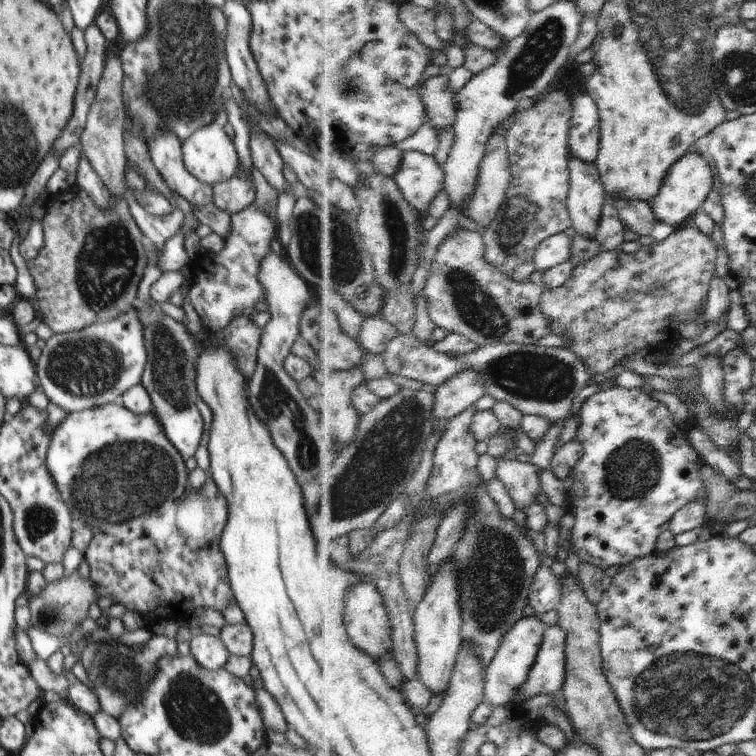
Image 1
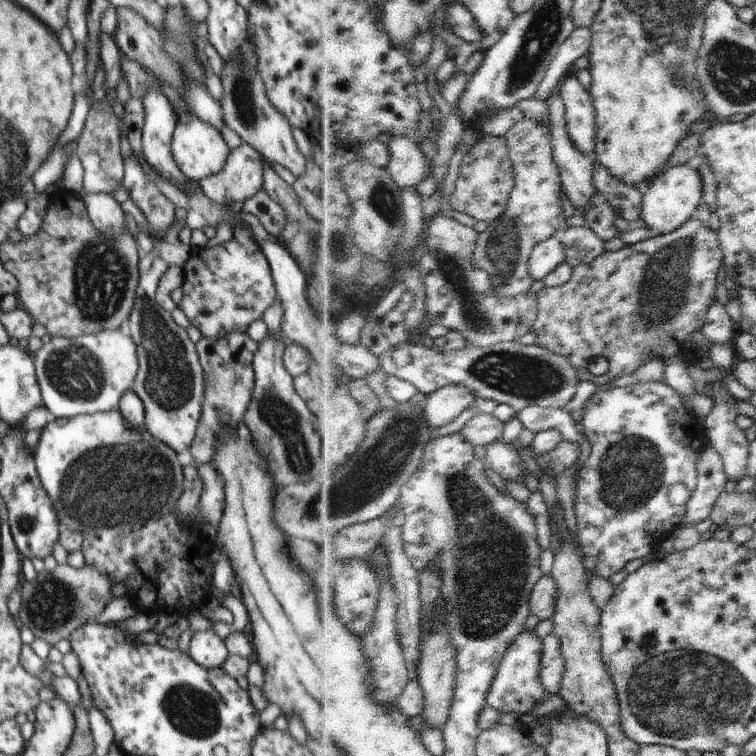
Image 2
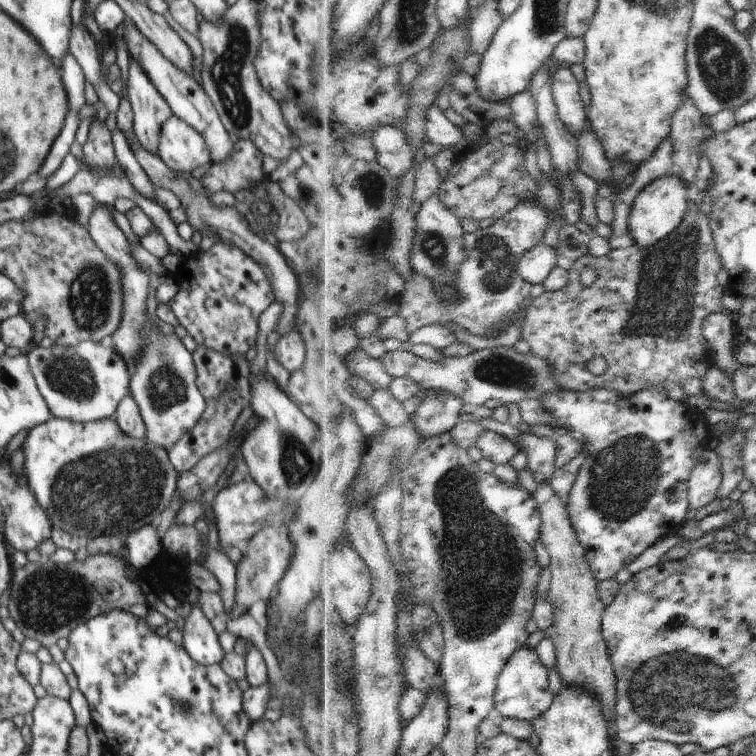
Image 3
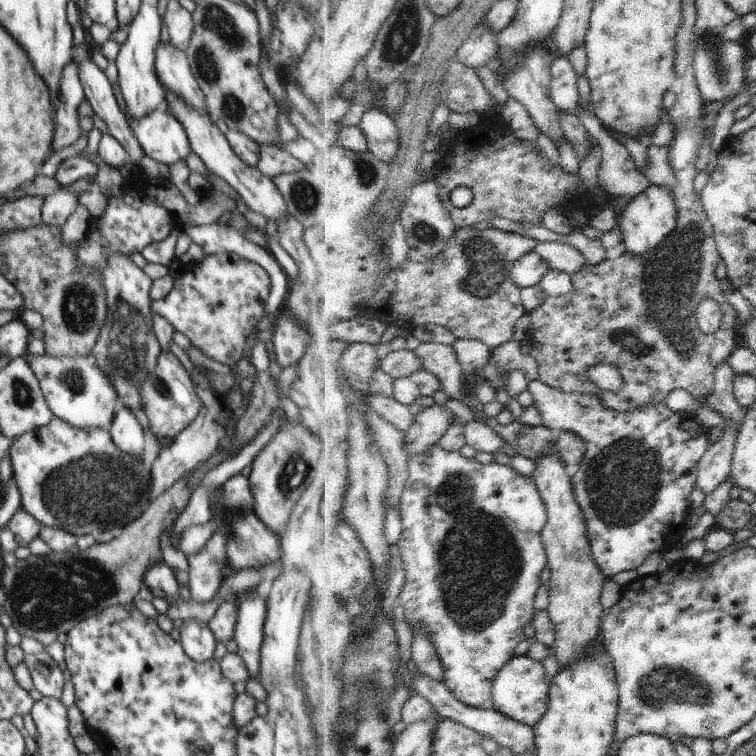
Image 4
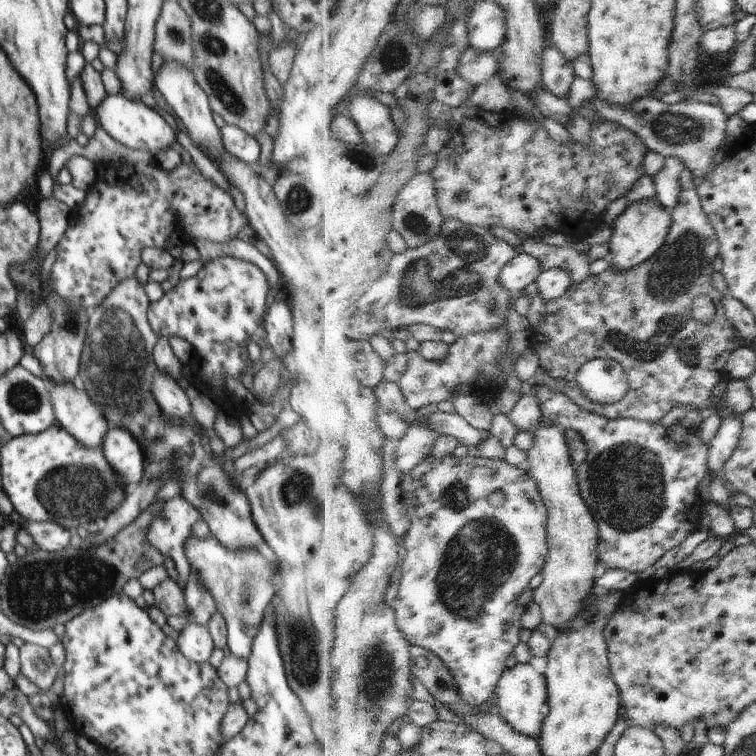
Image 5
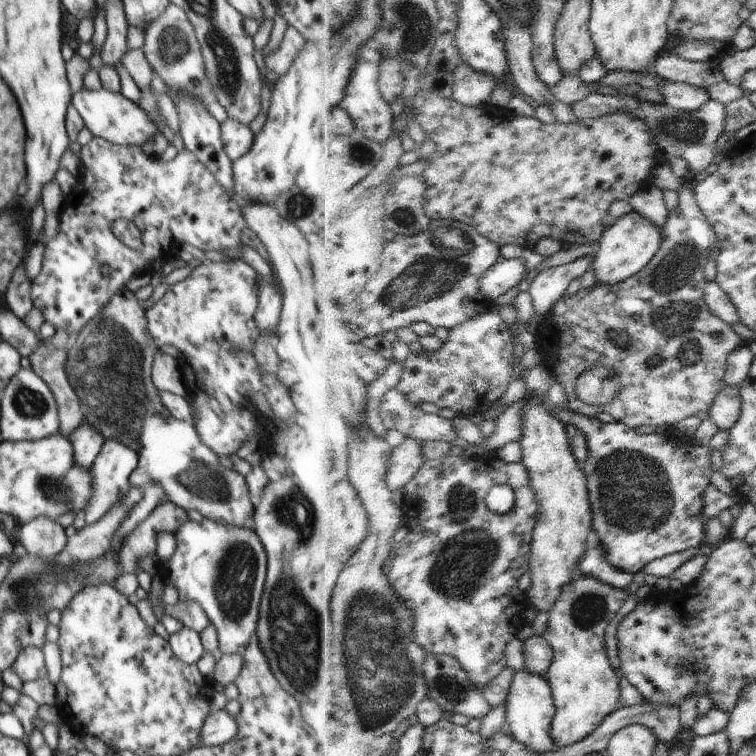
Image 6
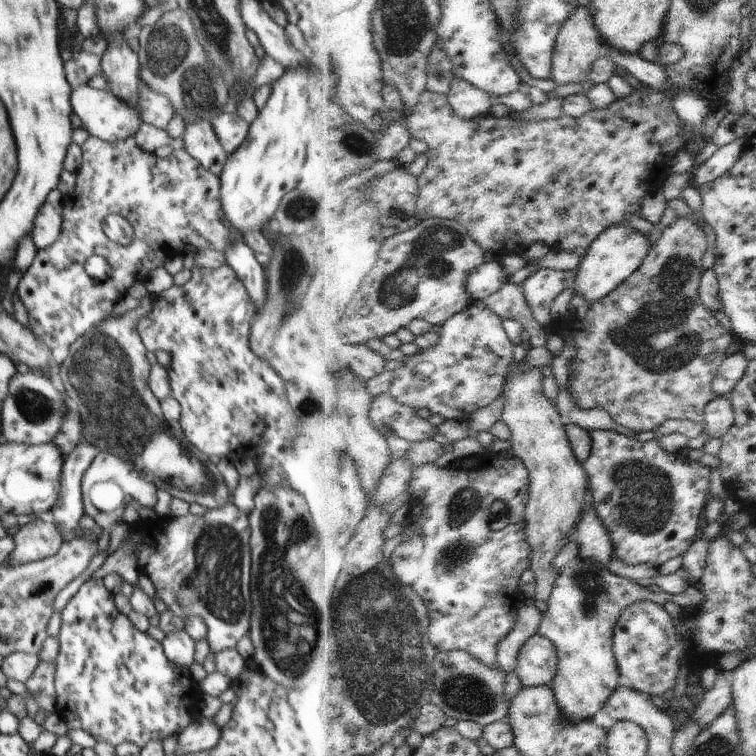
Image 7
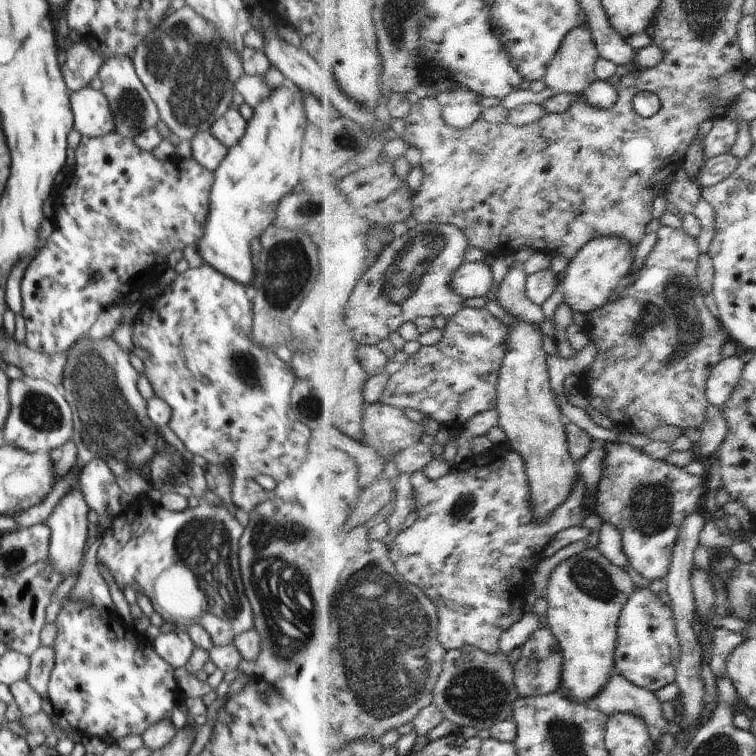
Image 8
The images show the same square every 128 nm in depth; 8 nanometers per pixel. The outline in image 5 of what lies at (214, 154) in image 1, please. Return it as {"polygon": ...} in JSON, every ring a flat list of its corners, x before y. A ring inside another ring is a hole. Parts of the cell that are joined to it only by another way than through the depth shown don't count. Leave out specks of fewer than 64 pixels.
{"polygon":[[122,93,116,94,116,96,106,96,100,106,91,110,91,115,95,118,96,123,100,124,116,142,120,142,132,150,157,155,172,148,171,146,177,138,177,128,166,114,159,110,156,111,142,102,130,100]]}

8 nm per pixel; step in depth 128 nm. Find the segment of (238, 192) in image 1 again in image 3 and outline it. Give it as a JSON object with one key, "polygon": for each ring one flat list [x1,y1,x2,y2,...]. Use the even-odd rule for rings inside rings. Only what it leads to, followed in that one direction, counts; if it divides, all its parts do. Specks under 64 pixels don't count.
{"polygon":[[238,139,233,143,232,152,226,162,213,164,200,178,204,192,214,196,216,192,235,194,240,190,250,190,256,182,263,182,263,154,251,139]]}

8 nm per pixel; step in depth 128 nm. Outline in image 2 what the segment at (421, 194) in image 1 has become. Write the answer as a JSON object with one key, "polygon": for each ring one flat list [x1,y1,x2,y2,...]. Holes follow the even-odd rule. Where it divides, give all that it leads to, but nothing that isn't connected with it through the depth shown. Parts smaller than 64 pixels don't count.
{"polygon":[[395,136,389,143,392,160,388,172,392,173,402,190,416,188,433,176,433,162,424,154,415,139,407,136]]}

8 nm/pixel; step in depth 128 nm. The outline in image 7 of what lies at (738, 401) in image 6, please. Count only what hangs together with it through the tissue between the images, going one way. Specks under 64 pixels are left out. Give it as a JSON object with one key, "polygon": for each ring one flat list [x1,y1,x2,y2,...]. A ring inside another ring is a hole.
{"polygon":[[732,394,719,396,708,405,705,422,710,436,724,438,734,428,736,419]]}

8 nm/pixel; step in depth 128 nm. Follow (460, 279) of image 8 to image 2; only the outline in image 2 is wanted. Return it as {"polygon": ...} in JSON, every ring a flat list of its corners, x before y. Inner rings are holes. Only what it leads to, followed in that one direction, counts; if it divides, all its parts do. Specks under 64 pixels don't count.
{"polygon":[[554,236,539,244,530,259,530,272,535,280,545,280,567,260,566,244,561,236]]}

